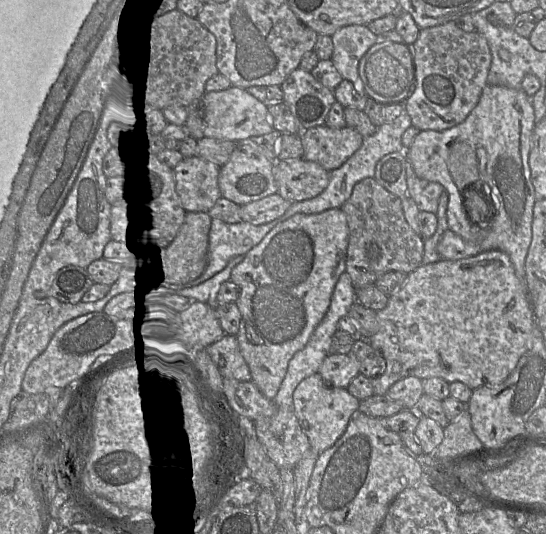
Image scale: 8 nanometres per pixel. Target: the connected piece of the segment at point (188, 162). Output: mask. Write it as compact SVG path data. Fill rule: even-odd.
M198 155L184 157L172 163L173 183L184 208L209 210L221 197L218 179L220 167Z

